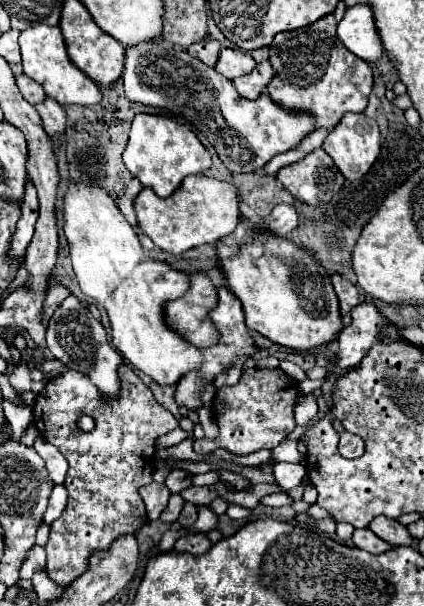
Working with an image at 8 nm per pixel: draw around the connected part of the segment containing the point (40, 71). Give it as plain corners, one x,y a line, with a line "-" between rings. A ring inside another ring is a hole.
33,25
31,29
21,31
19,45
21,45
21,55
23,55
23,61
21,61
23,73
27,77
31,77
33,81
41,83
41,87
45,89
47,97
55,99
59,105
83,105
83,107
91,107
91,105
101,103
103,93
97,87
97,83
91,81
83,71
79,71
71,63
59,27

